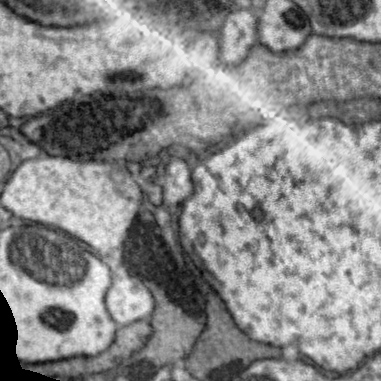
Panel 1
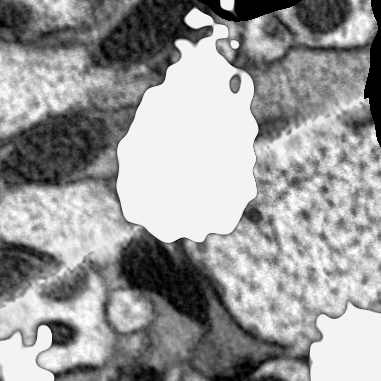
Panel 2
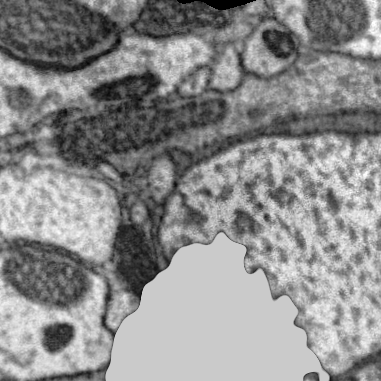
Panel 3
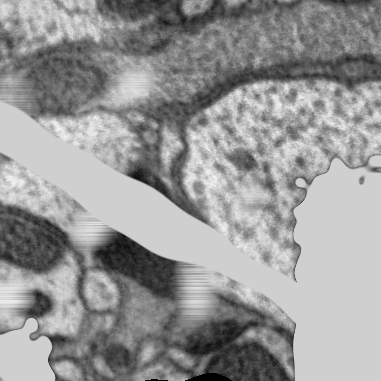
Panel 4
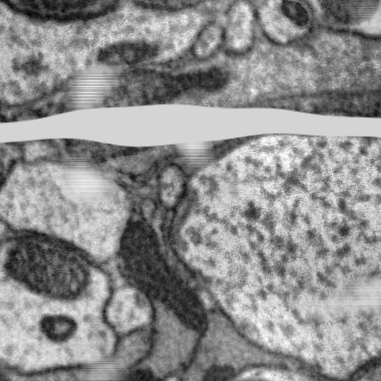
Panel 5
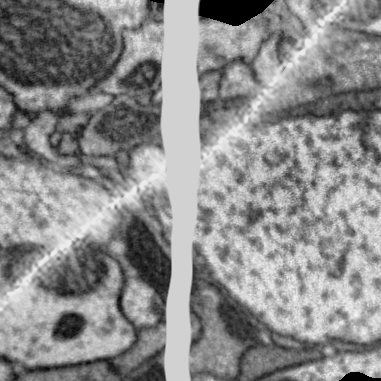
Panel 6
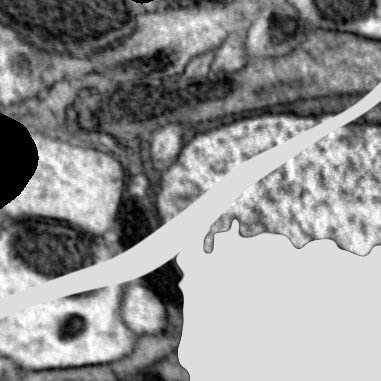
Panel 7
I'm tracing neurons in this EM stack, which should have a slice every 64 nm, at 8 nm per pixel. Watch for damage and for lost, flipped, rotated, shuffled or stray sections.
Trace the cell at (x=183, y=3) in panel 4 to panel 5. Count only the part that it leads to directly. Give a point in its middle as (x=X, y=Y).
(x=212, y=38)

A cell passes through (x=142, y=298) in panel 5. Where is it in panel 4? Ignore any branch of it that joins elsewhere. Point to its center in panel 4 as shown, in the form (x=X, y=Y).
(x=100, y=292)

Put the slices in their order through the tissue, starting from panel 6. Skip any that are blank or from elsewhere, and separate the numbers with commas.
6, 7, 3, 5, 1, 2, 4

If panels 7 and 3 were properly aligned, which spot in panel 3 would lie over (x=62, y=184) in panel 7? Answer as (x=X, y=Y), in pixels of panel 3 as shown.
(x=59, y=211)

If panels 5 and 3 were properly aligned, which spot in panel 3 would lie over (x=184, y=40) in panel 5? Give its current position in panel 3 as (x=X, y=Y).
(x=174, y=77)

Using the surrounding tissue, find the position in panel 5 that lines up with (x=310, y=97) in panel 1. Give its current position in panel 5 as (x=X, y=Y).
(x=316, y=89)

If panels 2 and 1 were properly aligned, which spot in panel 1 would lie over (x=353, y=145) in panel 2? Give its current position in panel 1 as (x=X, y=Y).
(x=348, y=146)

